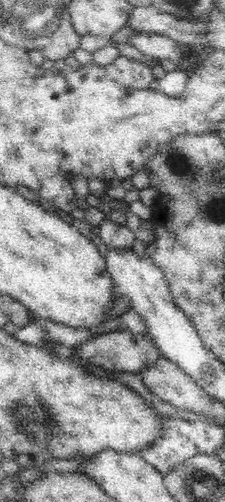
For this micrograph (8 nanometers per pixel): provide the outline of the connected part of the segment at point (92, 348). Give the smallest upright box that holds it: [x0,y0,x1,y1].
[74,329,162,373]

